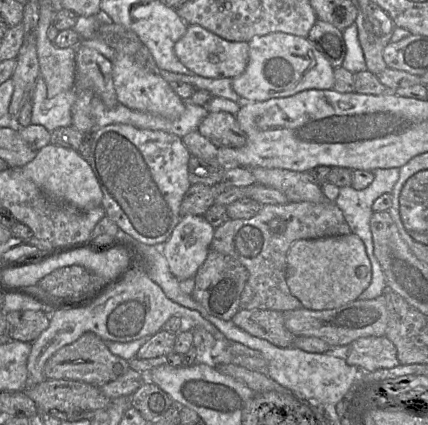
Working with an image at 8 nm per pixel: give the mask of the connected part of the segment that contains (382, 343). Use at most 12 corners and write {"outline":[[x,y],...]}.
{"outline":[[386,336],[349,345],[346,362],[365,373],[400,364]]}

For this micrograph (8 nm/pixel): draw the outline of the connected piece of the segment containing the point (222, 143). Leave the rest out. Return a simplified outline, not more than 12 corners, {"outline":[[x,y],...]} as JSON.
{"outline":[[209,112],[197,130],[217,148],[247,141],[236,117]]}

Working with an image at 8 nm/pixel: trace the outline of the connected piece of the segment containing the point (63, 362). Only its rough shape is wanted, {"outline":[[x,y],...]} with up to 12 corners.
{"outline":[[84,333],[45,364],[45,379],[94,386],[126,374],[129,362]]}

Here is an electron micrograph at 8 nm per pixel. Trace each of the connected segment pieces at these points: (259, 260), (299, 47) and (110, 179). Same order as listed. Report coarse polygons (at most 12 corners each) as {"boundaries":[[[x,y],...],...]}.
{"boundaries":[[[335,202],[262,205],[215,228],[248,271],[240,309],[301,309],[286,284],[299,239],[351,233]],[[307,38],[248,43],[232,78],[244,102],[333,89],[335,68]],[[95,127],[105,214],[161,247],[191,186],[182,139]]]}

